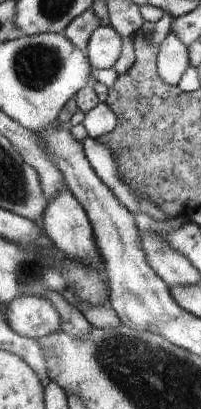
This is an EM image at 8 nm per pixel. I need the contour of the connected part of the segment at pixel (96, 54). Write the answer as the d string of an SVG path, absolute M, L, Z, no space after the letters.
M102 25L89 40L87 57L94 69L112 69L122 56L122 38L111 25Z

